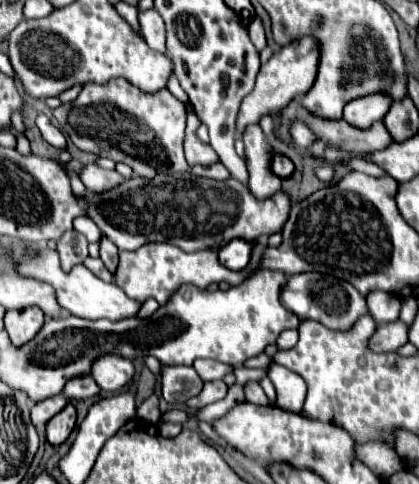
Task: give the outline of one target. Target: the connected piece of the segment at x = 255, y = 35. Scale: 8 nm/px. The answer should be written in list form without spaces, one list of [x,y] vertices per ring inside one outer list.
[[[256,17],[252,23],[250,23],[250,37],[252,37],[252,43],[258,47],[258,51],[262,51],[266,47],[266,33],[264,33],[264,23],[260,17]]]

